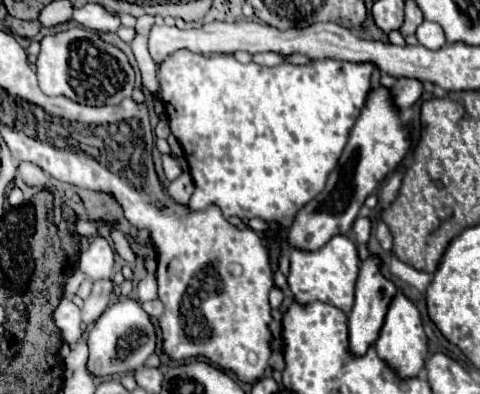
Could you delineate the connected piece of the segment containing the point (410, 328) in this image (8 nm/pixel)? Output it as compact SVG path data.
M396 294L392 298L390 308L386 312L384 326L382 326L380 336L376 340L376 350L378 350L378 356L384 362L388 362L398 372L398 376L402 376L402 378L418 376L420 370L424 368L424 360L428 356L426 334L424 334L424 328L422 328L422 320L420 320L418 308L404 294Z

